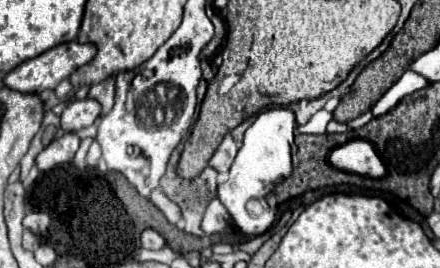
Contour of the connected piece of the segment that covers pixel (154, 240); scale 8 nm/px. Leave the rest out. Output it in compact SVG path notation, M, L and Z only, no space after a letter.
M145 228L141 232L141 248L147 248L147 250L161 250L165 248L167 242L165 238L155 230L155 228Z

